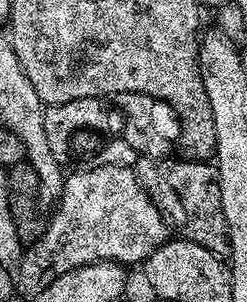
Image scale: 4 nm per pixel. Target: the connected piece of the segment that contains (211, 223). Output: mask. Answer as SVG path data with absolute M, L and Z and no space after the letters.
M171 156L162 160L140 157L133 167L139 183L178 237L201 244L201 248L214 254L230 255L231 234L227 231L216 167L203 160L174 162L173 159Z

